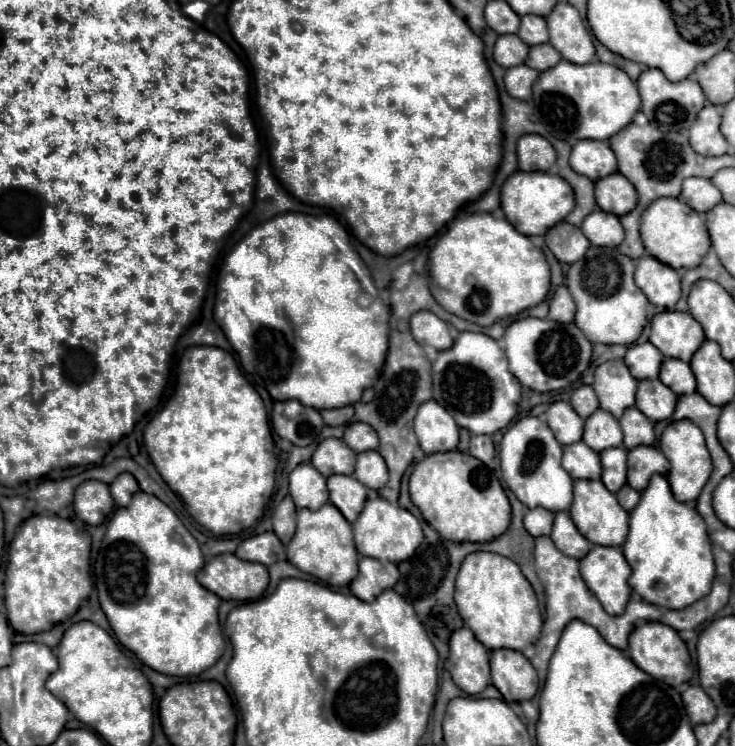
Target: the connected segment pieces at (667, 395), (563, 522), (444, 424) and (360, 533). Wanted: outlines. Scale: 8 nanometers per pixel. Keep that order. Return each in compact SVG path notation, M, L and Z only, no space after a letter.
M659 380L639 382L635 406L649 420L653 420L653 422L667 420L675 410L675 402L677 402L677 394L671 392L667 386L663 386L663 382L659 382Z
M565 512L555 514L555 524L553 524L553 530L551 530L549 538L555 542L555 546L563 554L567 554L571 558L577 558L577 560L581 560L591 550L591 542L587 542L579 534L579 530L571 522L569 514L565 514Z
M427 400L423 406L419 406L413 428L425 454L449 452L457 448L459 426L451 414L447 414L447 410L443 410L443 406L439 406L435 400Z
M373 498L365 502L363 512L353 522L353 534L355 534L355 546L361 556L389 560L389 562L403 562L411 558L411 554L417 550L417 546L423 542L423 530L419 520L405 508L395 506L387 502L385 498Z

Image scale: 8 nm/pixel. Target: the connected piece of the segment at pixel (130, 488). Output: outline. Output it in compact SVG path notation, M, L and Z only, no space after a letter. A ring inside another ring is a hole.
M123 472L109 484L109 490L111 490L111 496L115 500L115 506L123 508L131 502L133 494L139 490L139 484L129 472Z

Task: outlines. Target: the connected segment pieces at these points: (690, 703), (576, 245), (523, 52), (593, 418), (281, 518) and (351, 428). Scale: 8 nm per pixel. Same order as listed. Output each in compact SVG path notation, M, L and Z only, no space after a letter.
M689 686L683 694L683 704L689 716L689 722L693 726L697 724L707 724L715 718L715 704L711 702L711 698L703 692L701 686Z
M559 222L547 232L545 244L559 262L567 262L567 264L573 264L579 258L583 258L583 254L589 248L589 242L583 236L583 232L567 222Z
M507 34L507 36L499 36L493 56L499 66L511 68L523 64L527 54L529 54L529 46L517 34Z
M599 408L585 420L583 442L587 442L587 446L591 446L595 452L603 452L607 448L621 448L623 432L619 430L619 422Z
M285 496L273 512L273 532L283 542L283 546L287 546L295 534L295 512L295 504L289 496Z
M351 422L345 426L345 438L347 446L355 452L365 452L365 450L375 450L379 446L379 436L375 430L365 424L365 422Z

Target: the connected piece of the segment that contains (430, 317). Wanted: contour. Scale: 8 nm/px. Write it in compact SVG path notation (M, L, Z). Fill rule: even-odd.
M421 310L411 316L411 334L417 344L433 346L437 350L447 350L453 344L451 326L429 310Z

